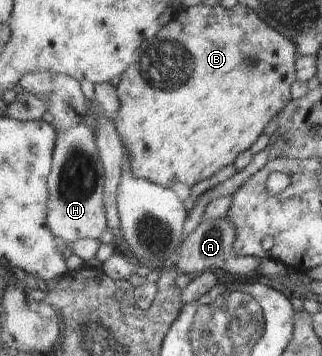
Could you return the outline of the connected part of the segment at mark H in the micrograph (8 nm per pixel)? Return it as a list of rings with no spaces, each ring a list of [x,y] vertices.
[[[83,122],[74,124],[71,128],[57,131],[52,157],[52,169],[48,176],[49,200],[46,223],[55,238],[61,238],[63,242],[70,245],[81,238],[97,238],[99,240],[106,237],[108,226],[103,200],[104,176],[106,174],[101,155],[96,147],[94,132]]]

